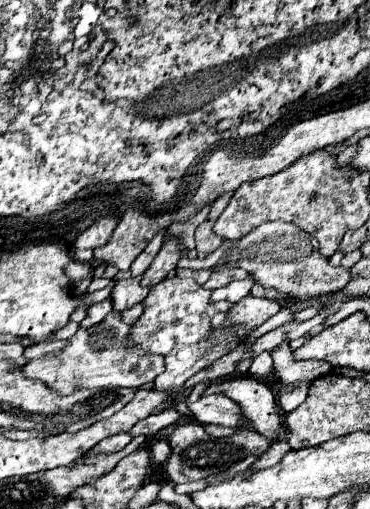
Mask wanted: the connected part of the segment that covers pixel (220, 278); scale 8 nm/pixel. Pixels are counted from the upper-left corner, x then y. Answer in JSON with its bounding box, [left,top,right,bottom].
[204,268,252,290]

